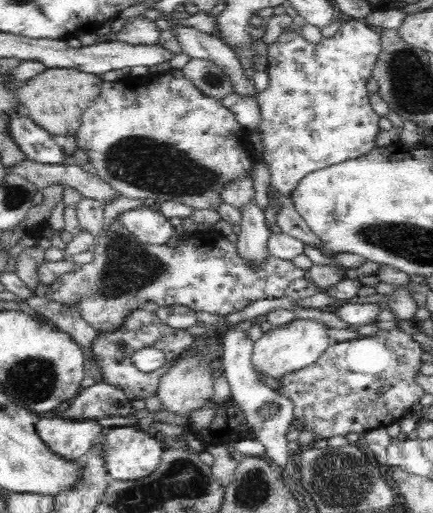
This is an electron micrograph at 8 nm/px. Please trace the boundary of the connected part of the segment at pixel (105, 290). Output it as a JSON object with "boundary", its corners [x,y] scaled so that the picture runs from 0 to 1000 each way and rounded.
{"boundary":[[[263,425],[226,466],[215,509],[125,542],[122,571],[109,581],[178,593],[187,618],[224,647],[266,647],[298,610],[330,600],[339,587],[358,587],[367,598],[418,593],[517,616],[600,583],[654,579],[672,548],[704,540],[704,526],[628,497],[573,517],[547,493],[543,468],[529,470],[490,441],[462,441],[434,468],[423,464],[409,458],[381,478],[335,476]]]}

